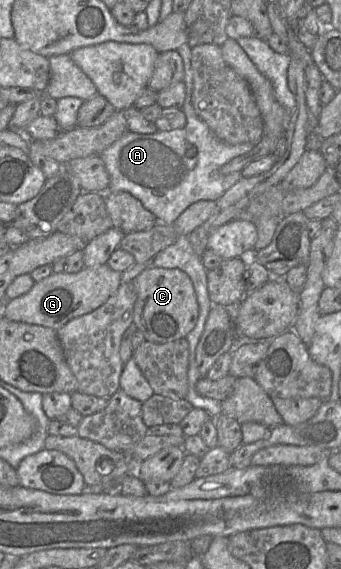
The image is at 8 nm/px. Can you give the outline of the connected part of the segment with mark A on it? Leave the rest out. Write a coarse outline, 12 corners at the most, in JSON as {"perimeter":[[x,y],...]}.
{"perimeter":[[192,105],[185,127],[128,131],[101,154],[108,192],[172,225],[225,193],[221,167],[255,146],[223,142]]}

